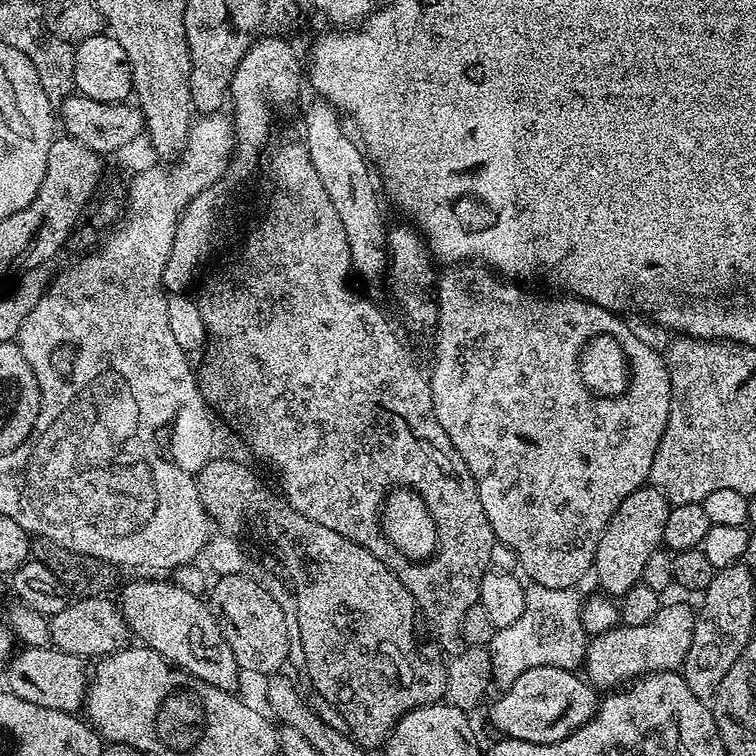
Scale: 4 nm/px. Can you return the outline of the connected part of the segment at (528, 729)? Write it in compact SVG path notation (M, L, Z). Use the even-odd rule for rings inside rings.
M534 666L534 670L526 670L512 684L503 689L504 692L492 704L492 724L509 740L549 744L566 738L574 730L581 728L596 715L598 707L598 692L588 683L583 675L570 668L555 668L554 666Z

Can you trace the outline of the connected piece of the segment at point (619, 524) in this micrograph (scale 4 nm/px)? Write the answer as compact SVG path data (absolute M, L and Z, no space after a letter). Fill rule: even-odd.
M645 486L634 490L622 506L610 518L602 538L598 542L594 577L600 583L599 591L612 598L619 598L642 581L642 570L646 570L646 561L664 543L664 527L670 505L668 499L658 489Z

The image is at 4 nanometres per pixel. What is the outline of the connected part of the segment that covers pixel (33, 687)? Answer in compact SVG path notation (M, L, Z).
M51 646L21 647L9 659L6 669L8 675L6 688L18 698L26 698L26 702L34 702L34 706L46 706L46 710L62 710L76 714L85 707L88 695L90 668L84 664L87 664L85 657L66 654Z

